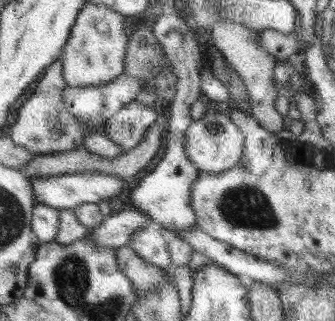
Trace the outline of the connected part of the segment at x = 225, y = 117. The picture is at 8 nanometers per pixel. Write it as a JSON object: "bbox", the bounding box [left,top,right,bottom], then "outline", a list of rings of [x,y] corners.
{"bbox":[184,110,243,173],"outline":[[[221,110],[205,111],[204,115],[200,119],[193,121],[185,131],[184,149],[187,158],[201,172],[220,173],[224,170],[229,170],[239,162],[243,152],[243,134],[241,134],[241,131],[235,126],[235,123],[231,122],[228,114],[223,113]]]}

